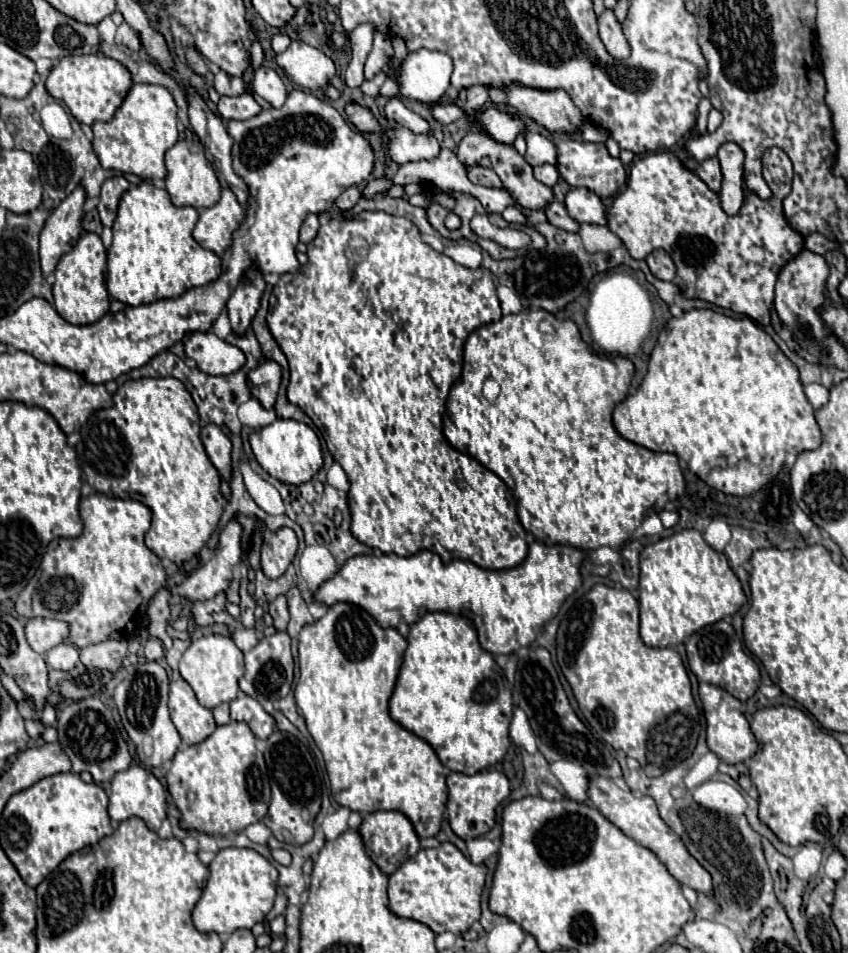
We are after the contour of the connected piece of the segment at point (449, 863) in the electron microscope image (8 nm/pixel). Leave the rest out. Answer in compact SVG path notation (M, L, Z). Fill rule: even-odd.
M441 843L435 849L421 849L389 877L389 907L395 915L425 923L435 933L449 931L463 935L481 917L481 891L485 887L485 875L487 867L471 863L471 859L467 859L453 843Z

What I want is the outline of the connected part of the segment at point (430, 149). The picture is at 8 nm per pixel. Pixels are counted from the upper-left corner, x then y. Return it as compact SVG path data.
M395 127L387 133L393 139L389 155L399 165L409 161L435 159L439 155L439 141L433 135L417 135L405 127Z

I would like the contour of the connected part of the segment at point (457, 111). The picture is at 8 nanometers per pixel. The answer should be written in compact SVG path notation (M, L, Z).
M439 105L439 107L431 109L431 115L435 121L449 125L449 123L455 123L457 119L461 119L465 115L465 111L459 105Z

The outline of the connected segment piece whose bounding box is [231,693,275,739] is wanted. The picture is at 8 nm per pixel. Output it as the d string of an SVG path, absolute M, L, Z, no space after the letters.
M239 693L239 697L231 701L231 719L245 721L257 739L267 739L275 727L275 719L245 693Z

